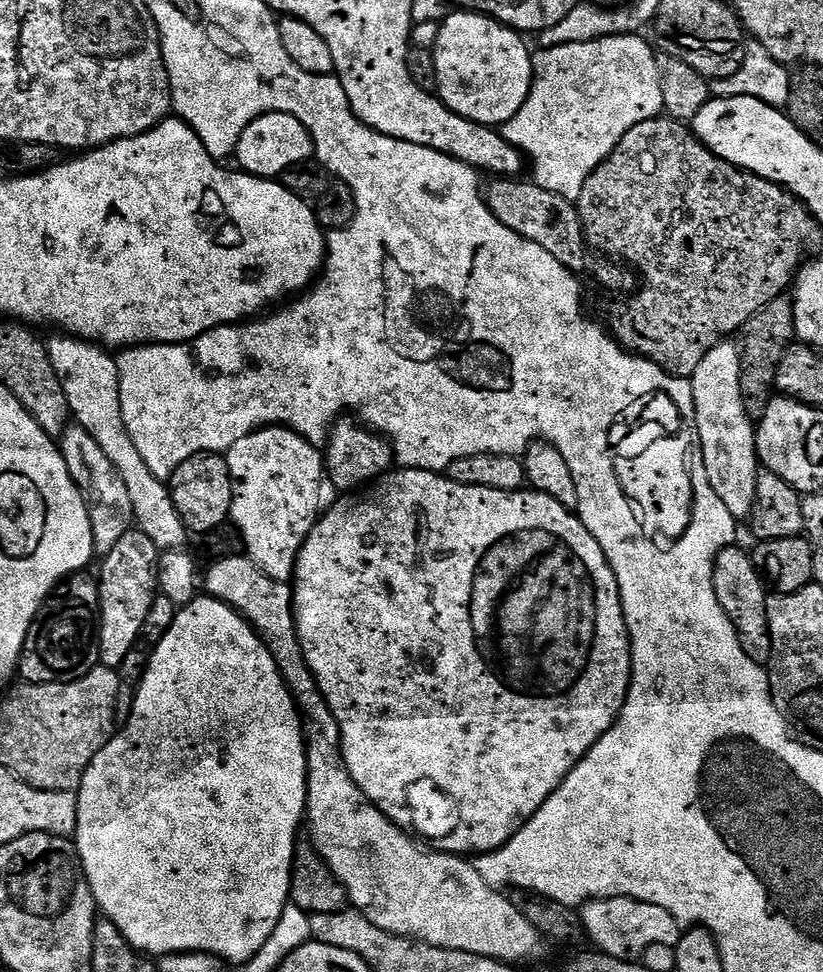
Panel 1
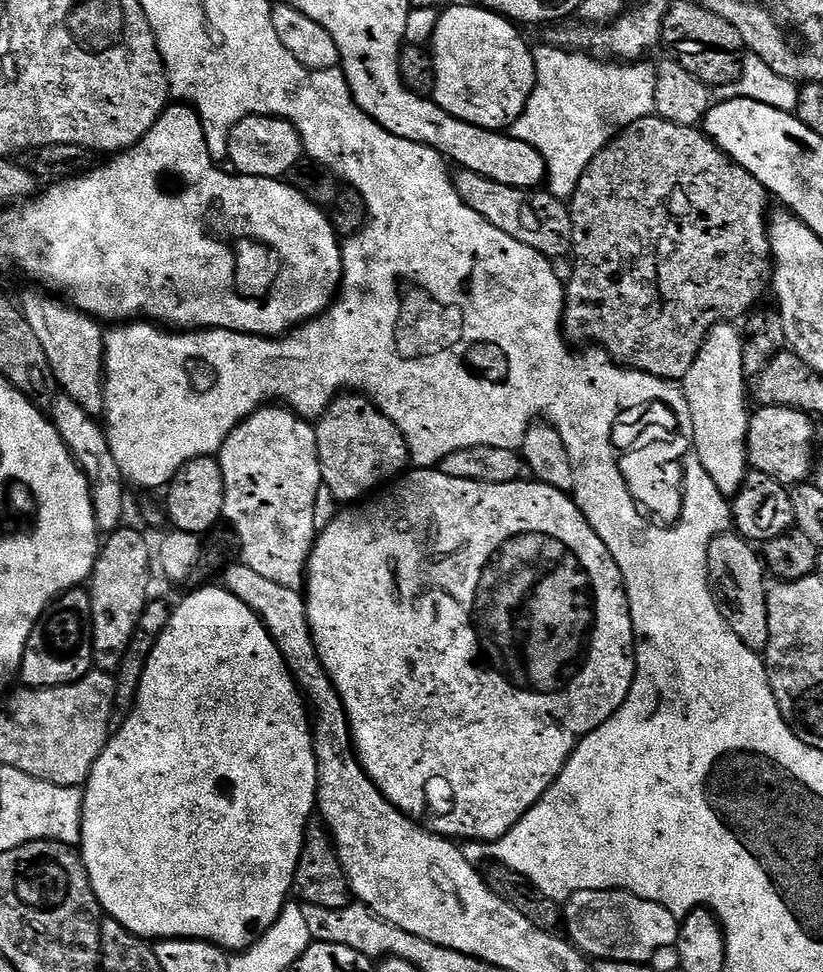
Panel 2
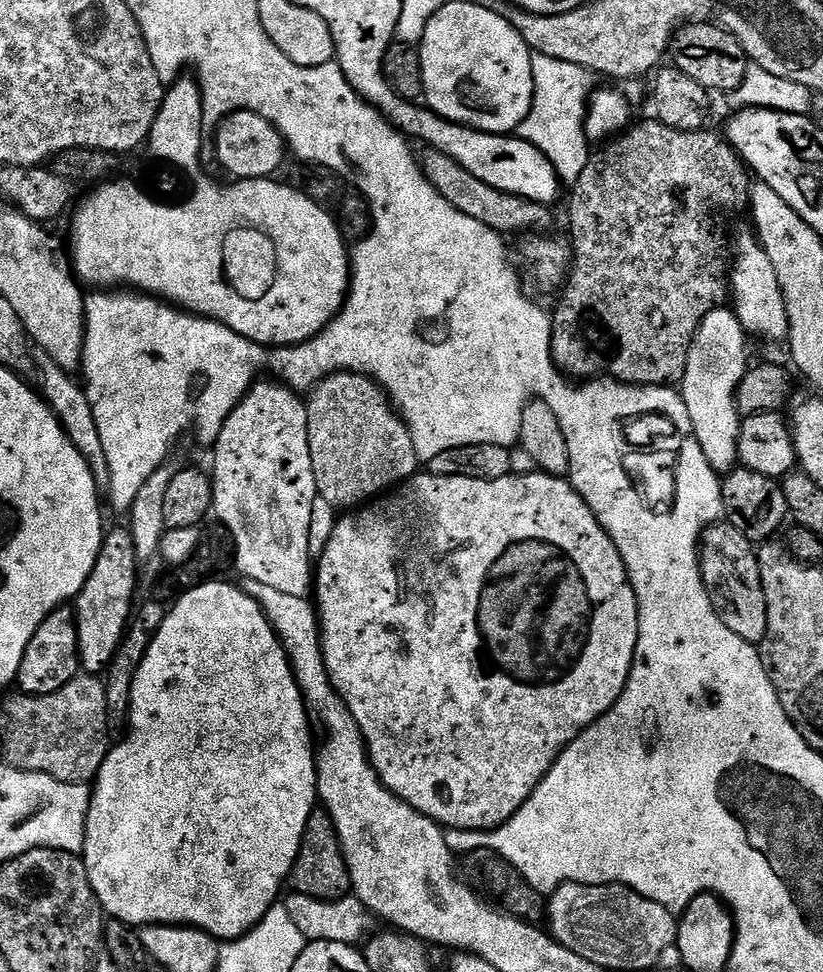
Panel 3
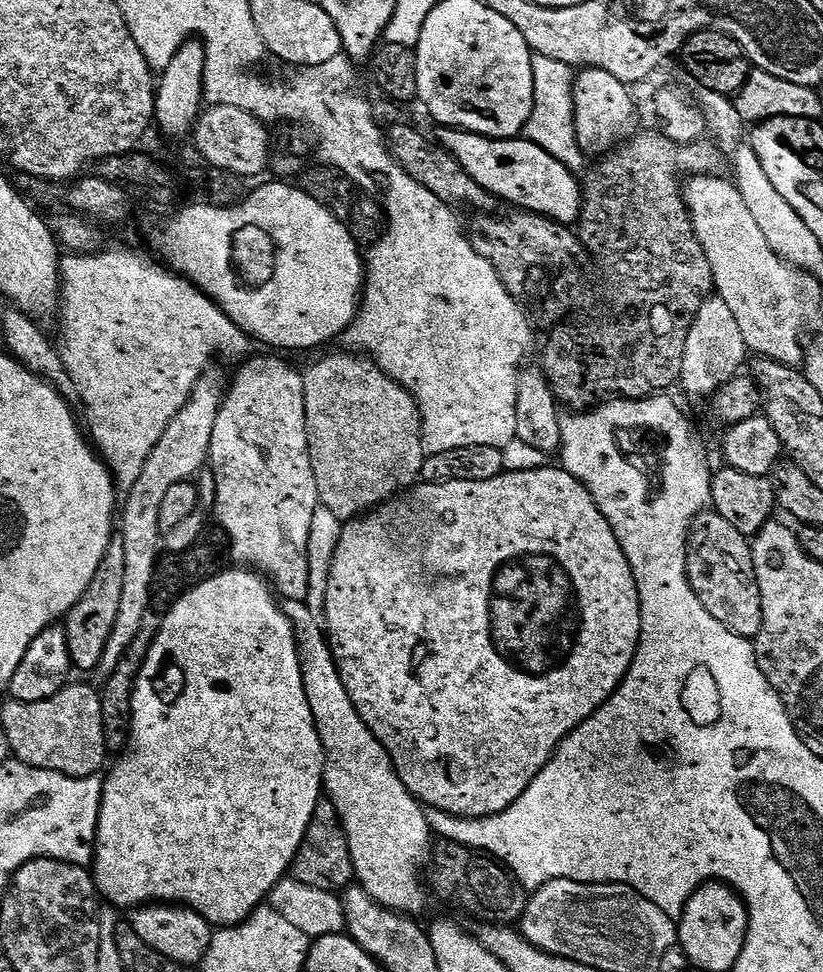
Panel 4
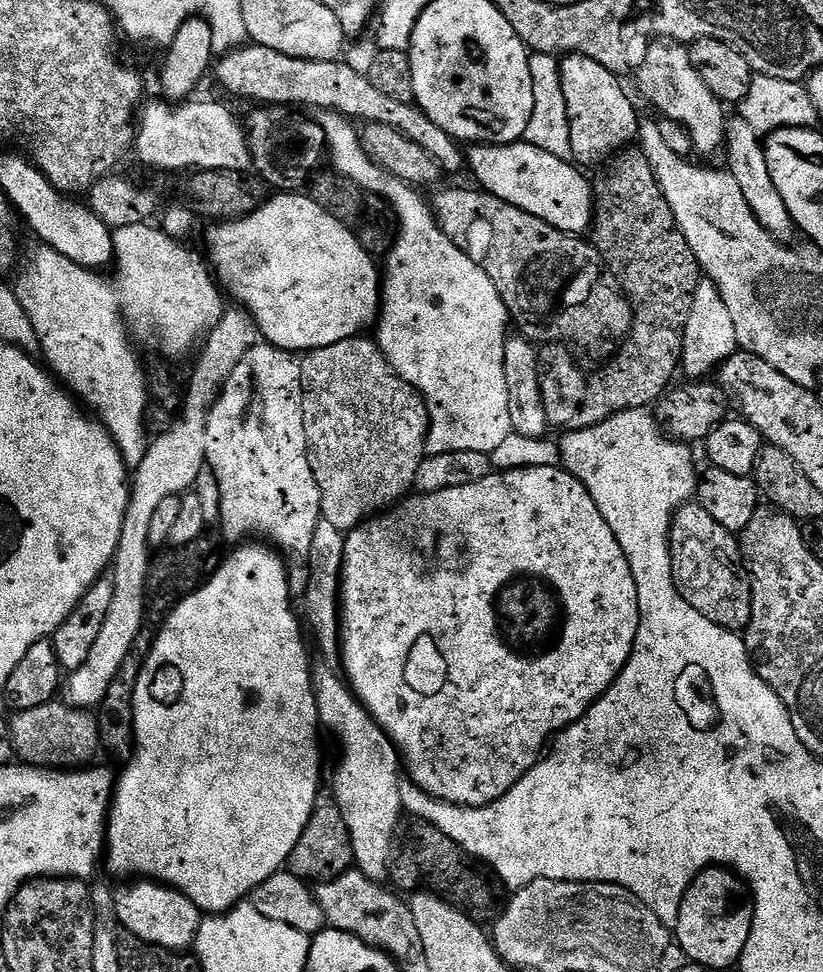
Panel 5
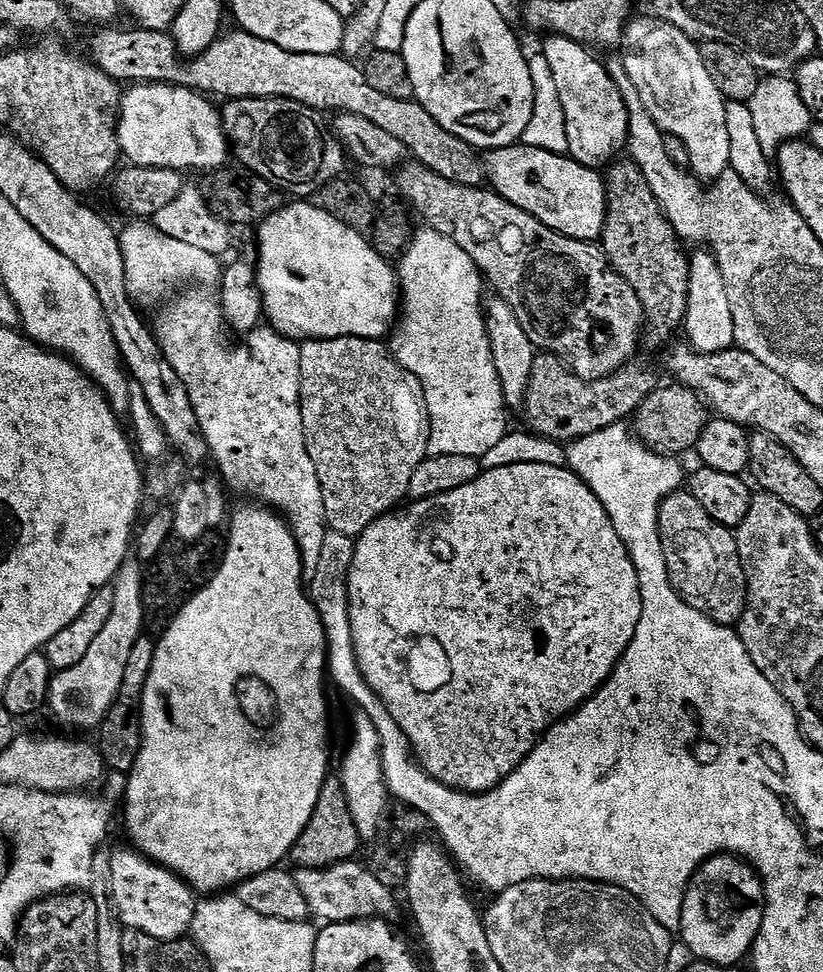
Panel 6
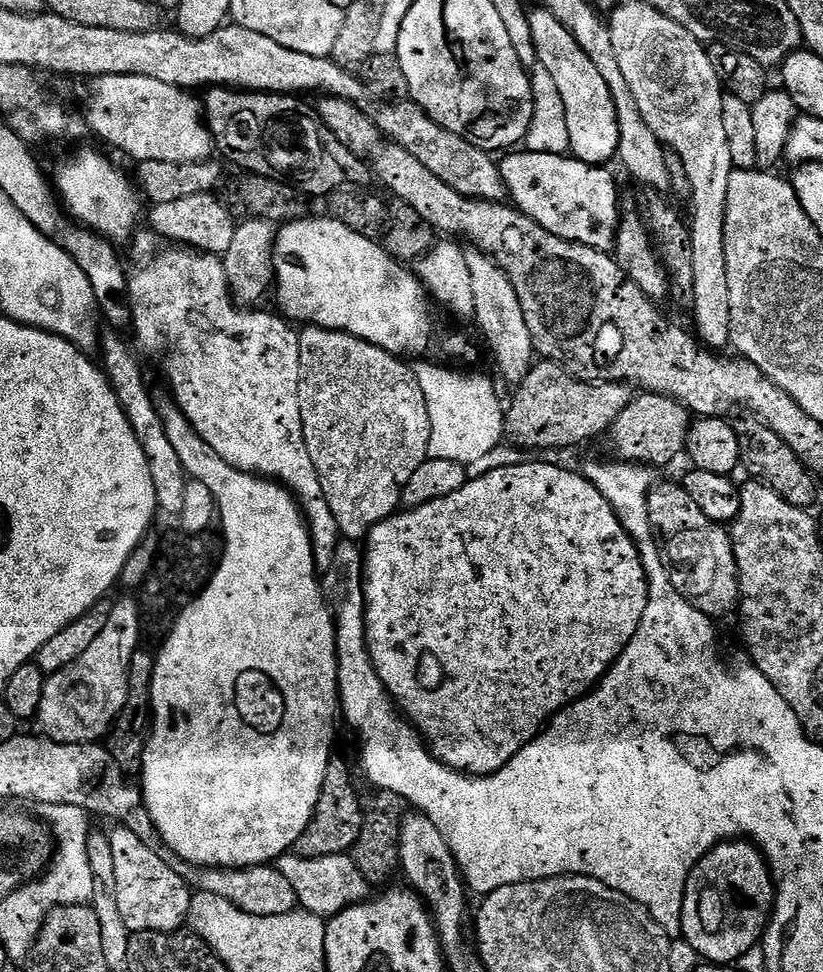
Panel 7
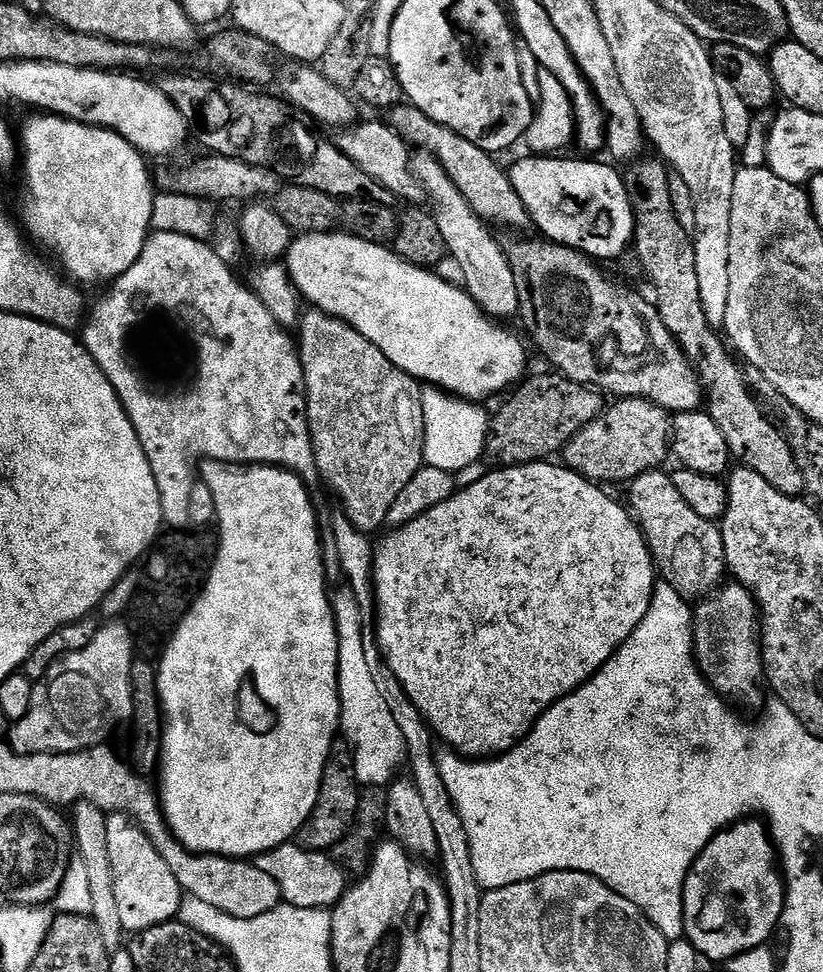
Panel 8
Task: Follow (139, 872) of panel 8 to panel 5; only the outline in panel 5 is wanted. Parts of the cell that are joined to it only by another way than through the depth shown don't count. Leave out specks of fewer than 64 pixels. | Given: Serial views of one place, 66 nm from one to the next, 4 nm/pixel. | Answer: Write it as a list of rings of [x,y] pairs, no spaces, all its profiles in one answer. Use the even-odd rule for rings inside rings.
[[[137,879],[129,888],[116,888],[116,919],[119,927],[126,932],[138,934],[146,942],[156,944],[160,948],[188,950],[196,943],[196,935],[200,929],[202,913],[186,894],[177,888],[154,880]]]

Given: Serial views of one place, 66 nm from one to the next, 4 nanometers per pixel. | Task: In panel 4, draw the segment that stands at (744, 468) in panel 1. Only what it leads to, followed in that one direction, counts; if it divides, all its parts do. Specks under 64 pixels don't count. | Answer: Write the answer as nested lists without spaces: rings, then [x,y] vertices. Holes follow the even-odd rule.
[[[710,298],[698,310],[694,318],[694,326],[690,326],[690,334],[686,338],[686,350],[682,354],[682,374],[680,384],[692,396],[711,397],[723,384],[730,382],[741,371],[746,349],[742,330],[738,330],[738,322],[734,322],[734,314],[730,314],[730,306],[718,298]]]

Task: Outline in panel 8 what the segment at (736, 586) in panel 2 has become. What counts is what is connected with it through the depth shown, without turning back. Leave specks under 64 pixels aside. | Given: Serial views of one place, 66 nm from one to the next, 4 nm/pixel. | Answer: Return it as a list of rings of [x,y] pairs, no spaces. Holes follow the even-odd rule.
[[[652,469],[636,477],[629,485],[630,511],[644,533],[663,583],[674,586],[689,602],[699,602],[712,595],[726,580],[724,543],[717,521],[702,518],[687,504],[671,475]]]

